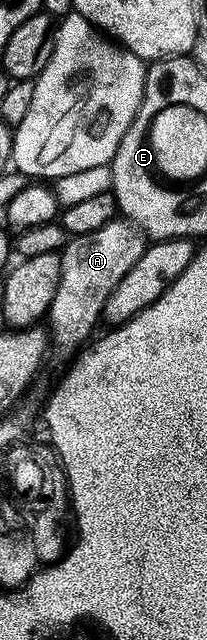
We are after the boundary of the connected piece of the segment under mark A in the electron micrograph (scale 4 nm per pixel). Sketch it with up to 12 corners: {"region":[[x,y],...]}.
{"region":[[128,220],[60,251],[47,333],[76,355],[147,236]]}

